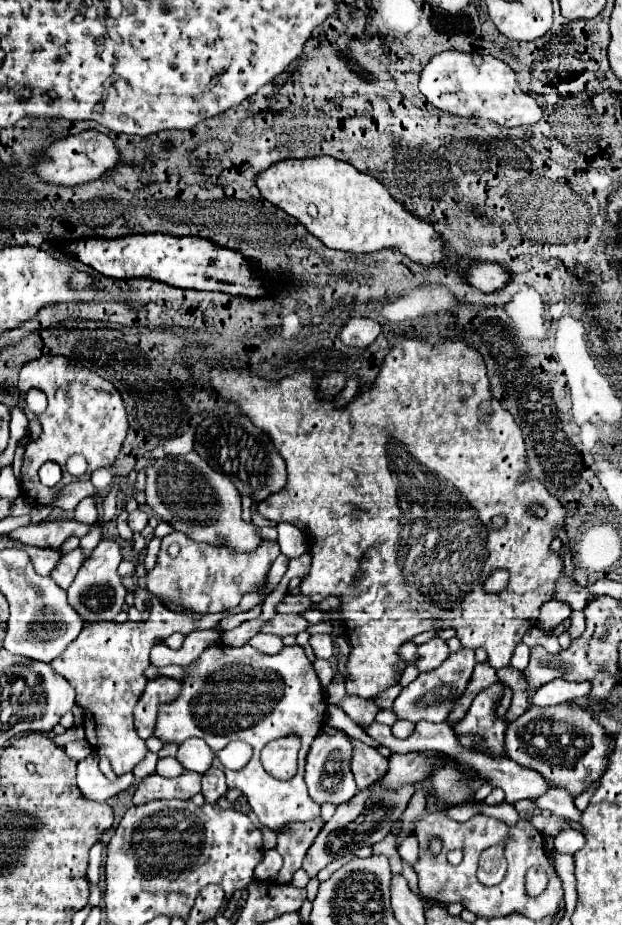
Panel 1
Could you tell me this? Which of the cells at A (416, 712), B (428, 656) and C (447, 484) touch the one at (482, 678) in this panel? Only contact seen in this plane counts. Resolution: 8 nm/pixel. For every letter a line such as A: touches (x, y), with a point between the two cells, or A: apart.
A: touches (463, 692)
B: apart
C: touches (491, 665)

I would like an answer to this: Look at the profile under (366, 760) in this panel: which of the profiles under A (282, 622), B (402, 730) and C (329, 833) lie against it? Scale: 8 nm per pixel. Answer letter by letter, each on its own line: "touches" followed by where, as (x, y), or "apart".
A: apart
B: apart
C: touches (366, 788)

